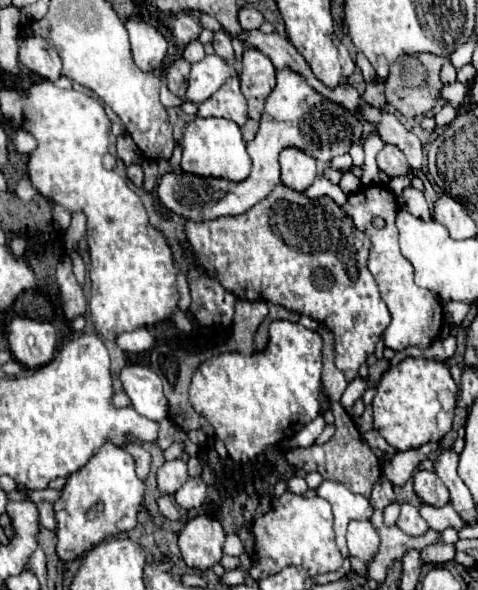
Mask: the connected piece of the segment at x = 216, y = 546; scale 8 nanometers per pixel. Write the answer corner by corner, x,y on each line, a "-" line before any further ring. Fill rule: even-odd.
197,516
189,520
179,532
179,548
185,564
193,570
209,570
223,556
225,532
219,520
211,516

